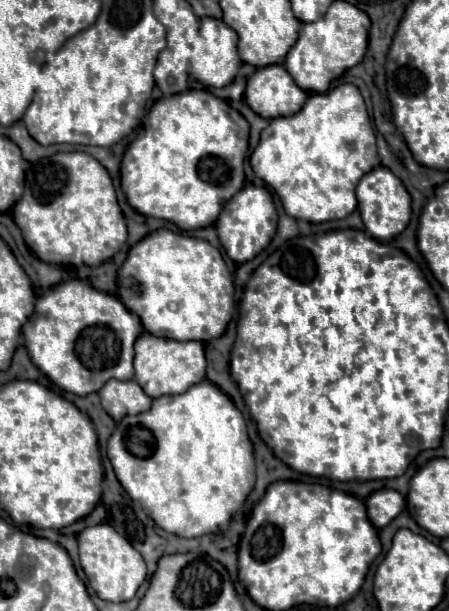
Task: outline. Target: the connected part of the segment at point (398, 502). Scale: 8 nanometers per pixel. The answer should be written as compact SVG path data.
M390 488L376 490L366 498L368 518L372 520L372 524L376 528L382 528L402 512L404 504L406 504L406 500L404 500L404 496L400 492L390 490Z

